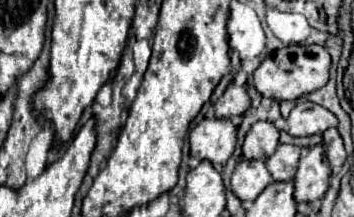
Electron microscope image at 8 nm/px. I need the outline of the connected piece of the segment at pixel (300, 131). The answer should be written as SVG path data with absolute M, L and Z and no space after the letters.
M301 102L289 114L289 134L291 136L313 136L323 134L331 126L337 126L337 118L319 104Z

